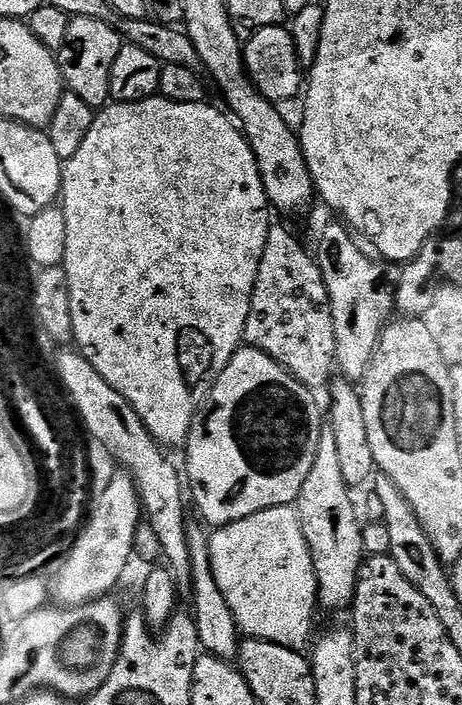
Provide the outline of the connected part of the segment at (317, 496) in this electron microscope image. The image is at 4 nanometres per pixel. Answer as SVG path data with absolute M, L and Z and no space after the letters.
M326 426L319 435L318 450L315 451L309 477L302 484L294 505L303 537L306 538L311 552L316 576L317 603L321 609L338 610L351 605L356 592L357 574L366 554L358 514L348 492L350 490L342 478L342 466L339 465L335 435L332 428Z

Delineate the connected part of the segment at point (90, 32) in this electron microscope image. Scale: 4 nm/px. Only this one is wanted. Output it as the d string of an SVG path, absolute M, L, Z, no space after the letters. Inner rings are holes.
M73 16L68 21L66 26L66 42L62 42L62 46L58 50L58 63L60 65L60 79L63 80L65 89L74 94L78 94L78 98L82 98L82 102L86 102L94 110L99 110L109 103L110 100L110 70L114 70L114 58L118 58L122 47L122 37L115 27L111 23L106 21L99 21L97 18L88 18Z

